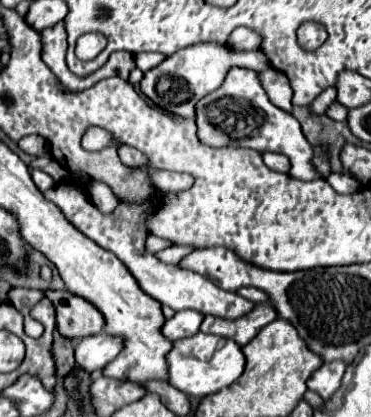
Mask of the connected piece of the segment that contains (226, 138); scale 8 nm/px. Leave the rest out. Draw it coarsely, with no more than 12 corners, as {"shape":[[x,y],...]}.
{"shape":[[231,68],[195,106],[213,148],[279,152],[315,180],[299,122],[273,106],[257,72]]}

